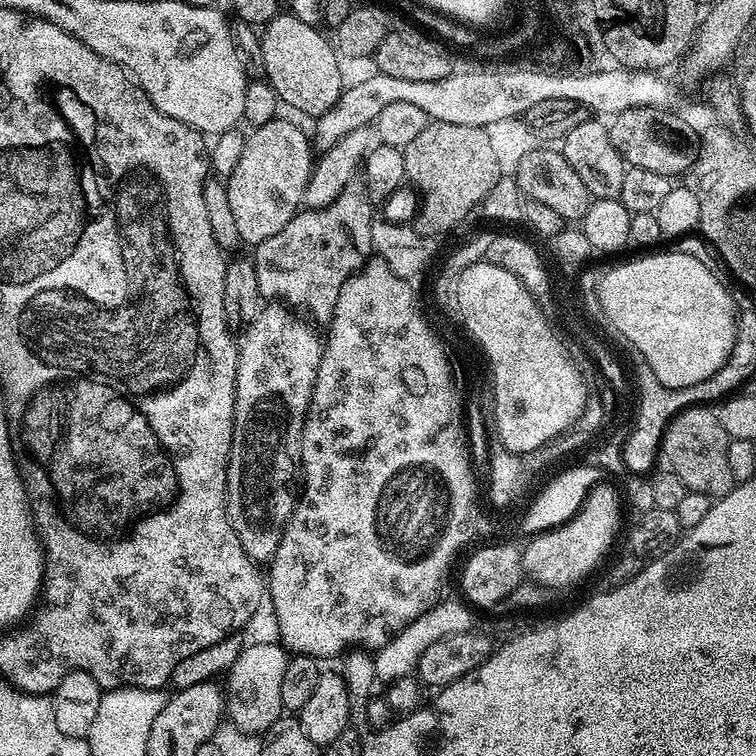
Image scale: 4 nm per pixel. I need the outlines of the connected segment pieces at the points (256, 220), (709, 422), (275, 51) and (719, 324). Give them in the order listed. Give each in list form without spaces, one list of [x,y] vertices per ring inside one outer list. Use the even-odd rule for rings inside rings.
[[[277,118],[255,125],[251,131],[246,135],[242,158],[226,183],[240,239],[245,245],[255,246],[278,234],[301,211],[314,163],[314,145],[309,133],[292,120]]]
[[[693,406],[678,413],[668,423],[668,429],[660,439],[658,464],[663,471],[678,474],[689,492],[719,498],[730,494],[738,481],[730,474],[730,462],[726,455],[730,437],[722,430],[715,411],[708,406]]]
[[[278,14],[263,25],[260,36],[264,76],[280,95],[281,105],[288,107],[289,104],[294,111],[310,118],[326,114],[346,87],[346,80],[340,73],[341,57],[333,41],[329,37],[327,40],[318,29],[316,24],[302,22],[297,16]]]
[[[678,250],[660,251],[637,255],[640,256],[637,260],[628,260],[610,269],[600,280],[598,307],[605,312],[609,322],[641,352],[662,386],[685,388],[710,378],[710,374],[714,374],[714,370],[726,362],[736,337],[738,309],[732,305],[731,294],[724,289],[725,281],[702,266],[698,258]]]

